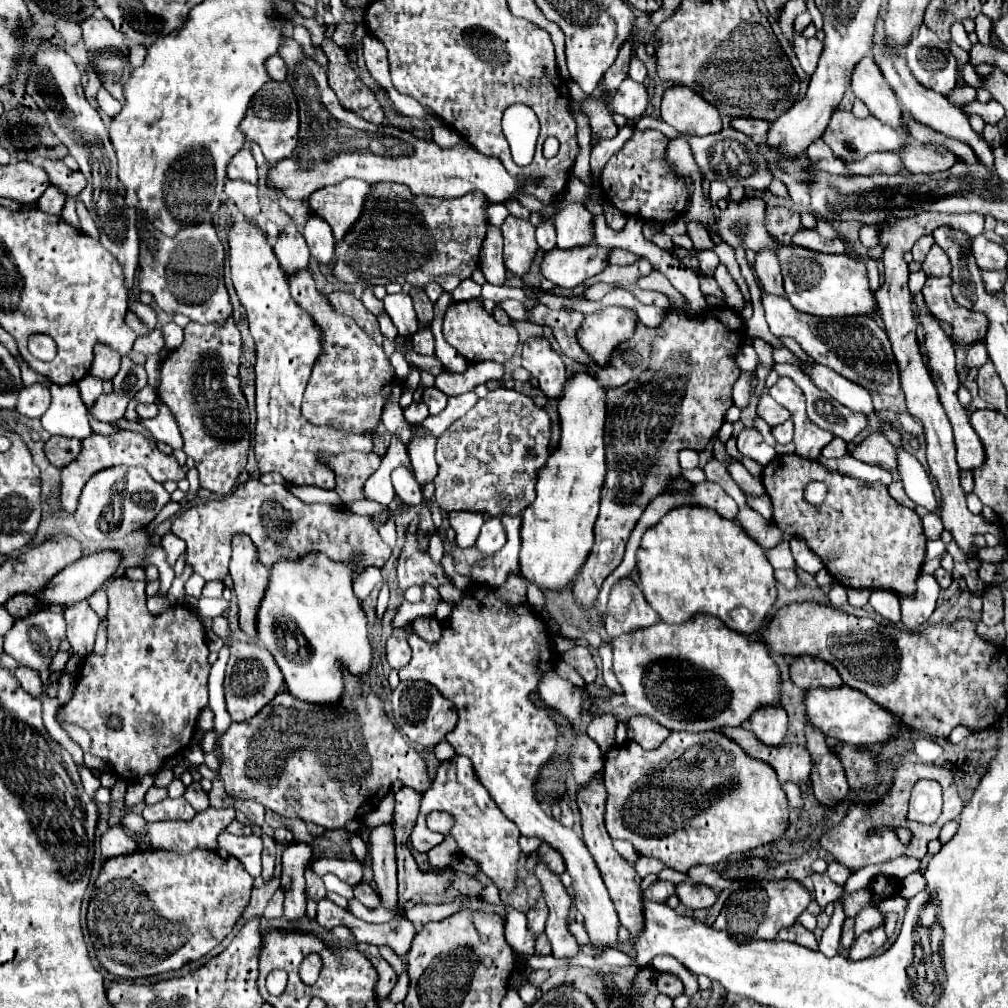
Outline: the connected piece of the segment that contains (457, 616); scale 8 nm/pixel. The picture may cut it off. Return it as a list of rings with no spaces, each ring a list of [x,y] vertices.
[[[509,574],[507,582],[499,588],[491,588],[483,584],[477,584],[477,590],[469,588],[463,594],[461,602],[453,606],[453,614],[449,616],[447,624],[443,626],[443,634],[439,642],[429,644],[423,638],[419,638],[415,630],[411,628],[411,632],[407,634],[407,642],[413,650],[413,658],[405,668],[399,670],[399,678],[401,680],[419,680],[419,678],[427,680],[435,688],[439,688],[439,692],[445,698],[451,698],[455,702],[459,710],[459,722],[455,730],[447,734],[445,740],[455,748],[457,754],[467,756],[473,762],[475,774],[479,776],[481,784],[489,790],[491,798],[501,808],[501,812],[519,826],[523,836],[537,836],[563,856],[565,868],[569,876],[573,878],[573,892],[575,892],[573,902],[577,910],[585,916],[585,928],[589,932],[593,946],[605,952],[607,948],[615,946],[619,920],[617,920],[613,902],[609,898],[609,892],[603,884],[601,872],[595,866],[595,860],[591,858],[585,842],[577,836],[577,832],[573,828],[563,826],[553,816],[547,816],[535,798],[537,776],[541,768],[553,758],[555,742],[557,742],[555,722],[549,718],[549,714],[543,708],[535,708],[529,698],[533,692],[537,692],[537,686],[543,676],[543,664],[551,660],[549,656],[543,658],[541,640],[547,640],[547,626],[543,618],[535,616],[529,608],[527,584],[517,574]]]

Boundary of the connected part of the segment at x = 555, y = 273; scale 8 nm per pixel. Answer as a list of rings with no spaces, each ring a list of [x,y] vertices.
[[[595,244],[569,250],[555,248],[547,252],[541,264],[541,272],[547,280],[561,288],[575,288],[607,268],[609,252],[611,248],[601,248]]]

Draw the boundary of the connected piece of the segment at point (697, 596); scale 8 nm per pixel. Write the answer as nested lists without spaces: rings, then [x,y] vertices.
[[[701,506],[673,508],[655,526],[647,528],[637,550],[637,580],[645,600],[667,624],[681,624],[693,618],[693,614],[703,612],[723,620],[727,628],[749,636],[763,626],[771,606],[777,600],[773,566],[757,542],[753,542],[733,520],[721,518],[715,510]]]

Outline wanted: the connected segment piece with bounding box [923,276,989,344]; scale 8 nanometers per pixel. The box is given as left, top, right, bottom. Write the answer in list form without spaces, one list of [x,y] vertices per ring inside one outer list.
[[[927,278],[923,296],[929,310],[953,330],[951,338],[957,344],[975,344],[985,338],[989,320],[983,312],[959,306],[951,294],[951,278]]]

